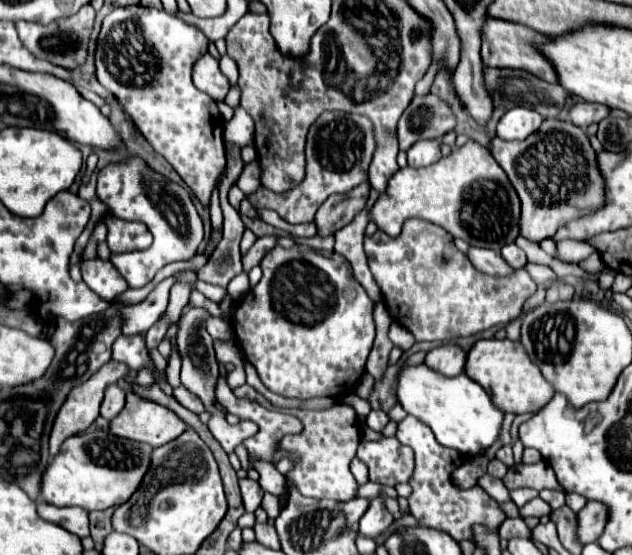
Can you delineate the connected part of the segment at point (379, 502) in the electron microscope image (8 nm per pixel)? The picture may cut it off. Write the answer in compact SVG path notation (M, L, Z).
M375 497L375 499L371 499L371 505L369 505L367 513L361 517L359 531L361 531L363 537L375 539L375 537L379 537L381 533L385 533L391 523L393 523L393 517L391 517L391 513L385 509L383 499L381 499L381 497Z

